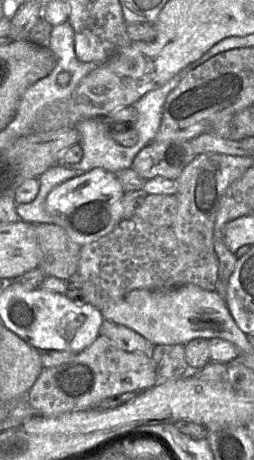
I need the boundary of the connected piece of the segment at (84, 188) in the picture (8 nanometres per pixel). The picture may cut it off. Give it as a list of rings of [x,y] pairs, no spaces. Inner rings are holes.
[[[95,168],[54,187],[47,197],[46,209],[54,223],[63,227],[75,243],[84,246],[117,226],[122,219],[125,194],[115,173]]]

